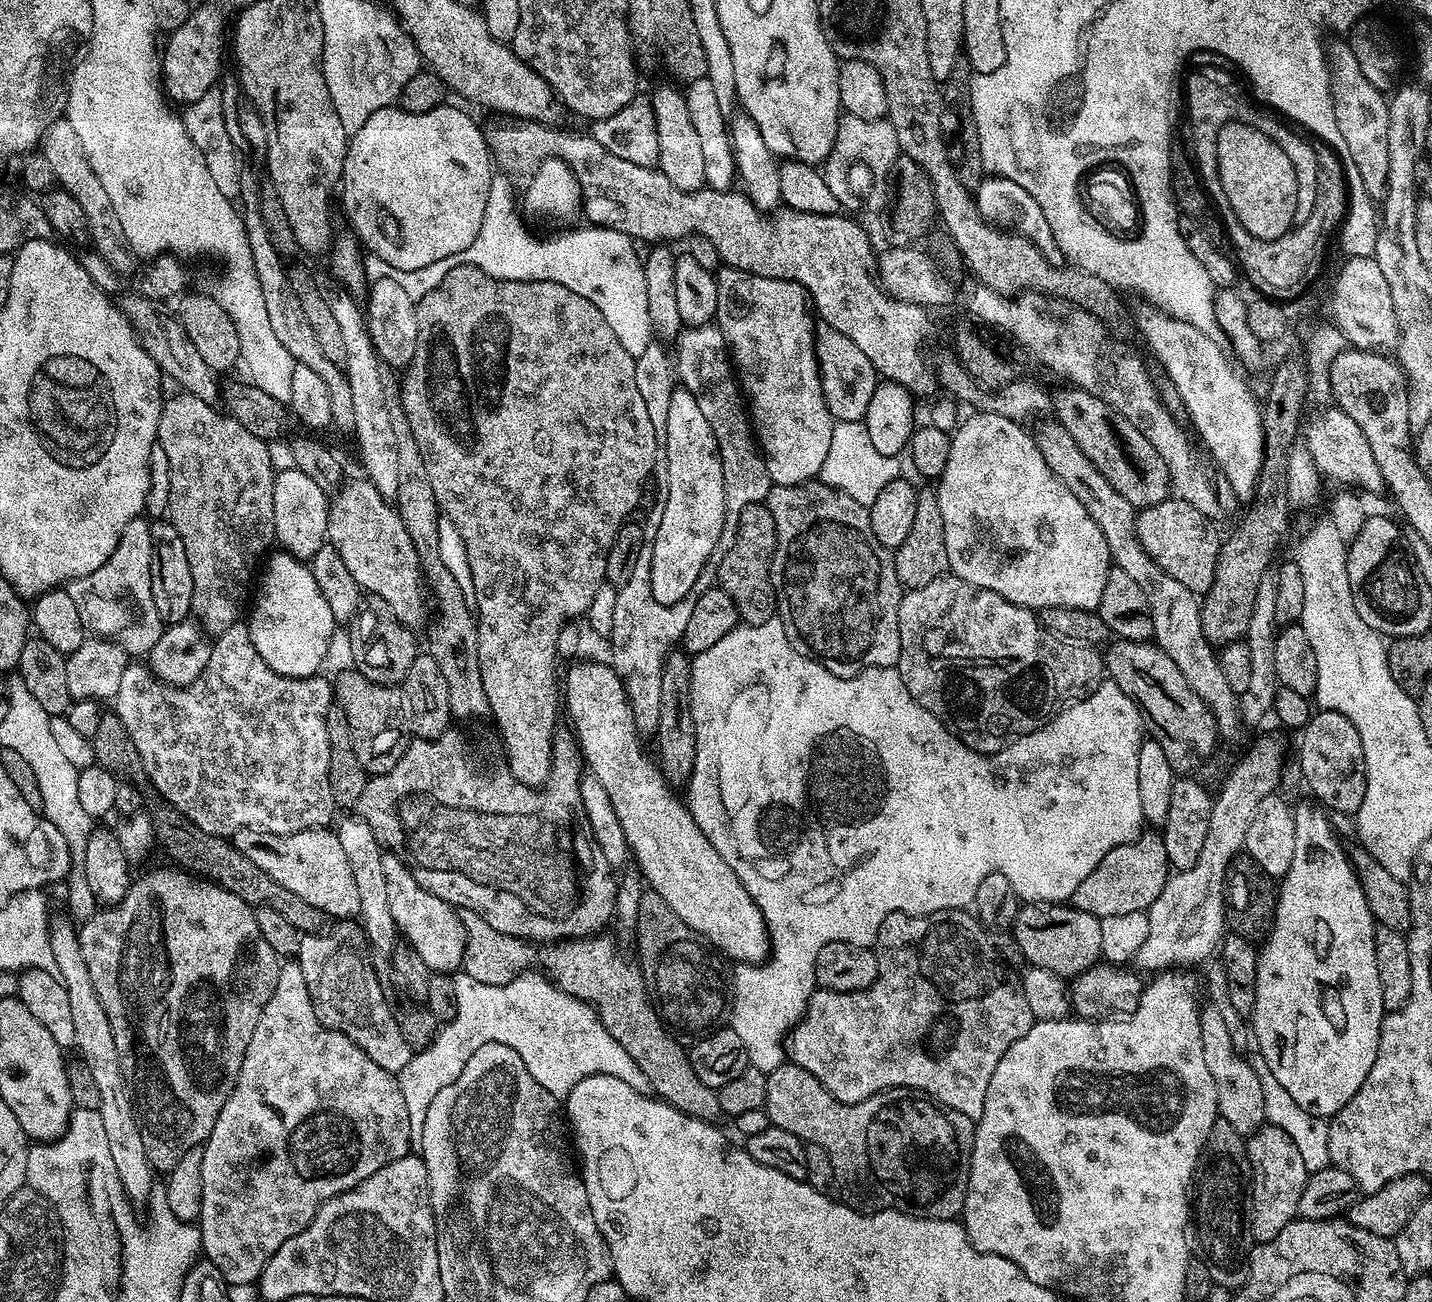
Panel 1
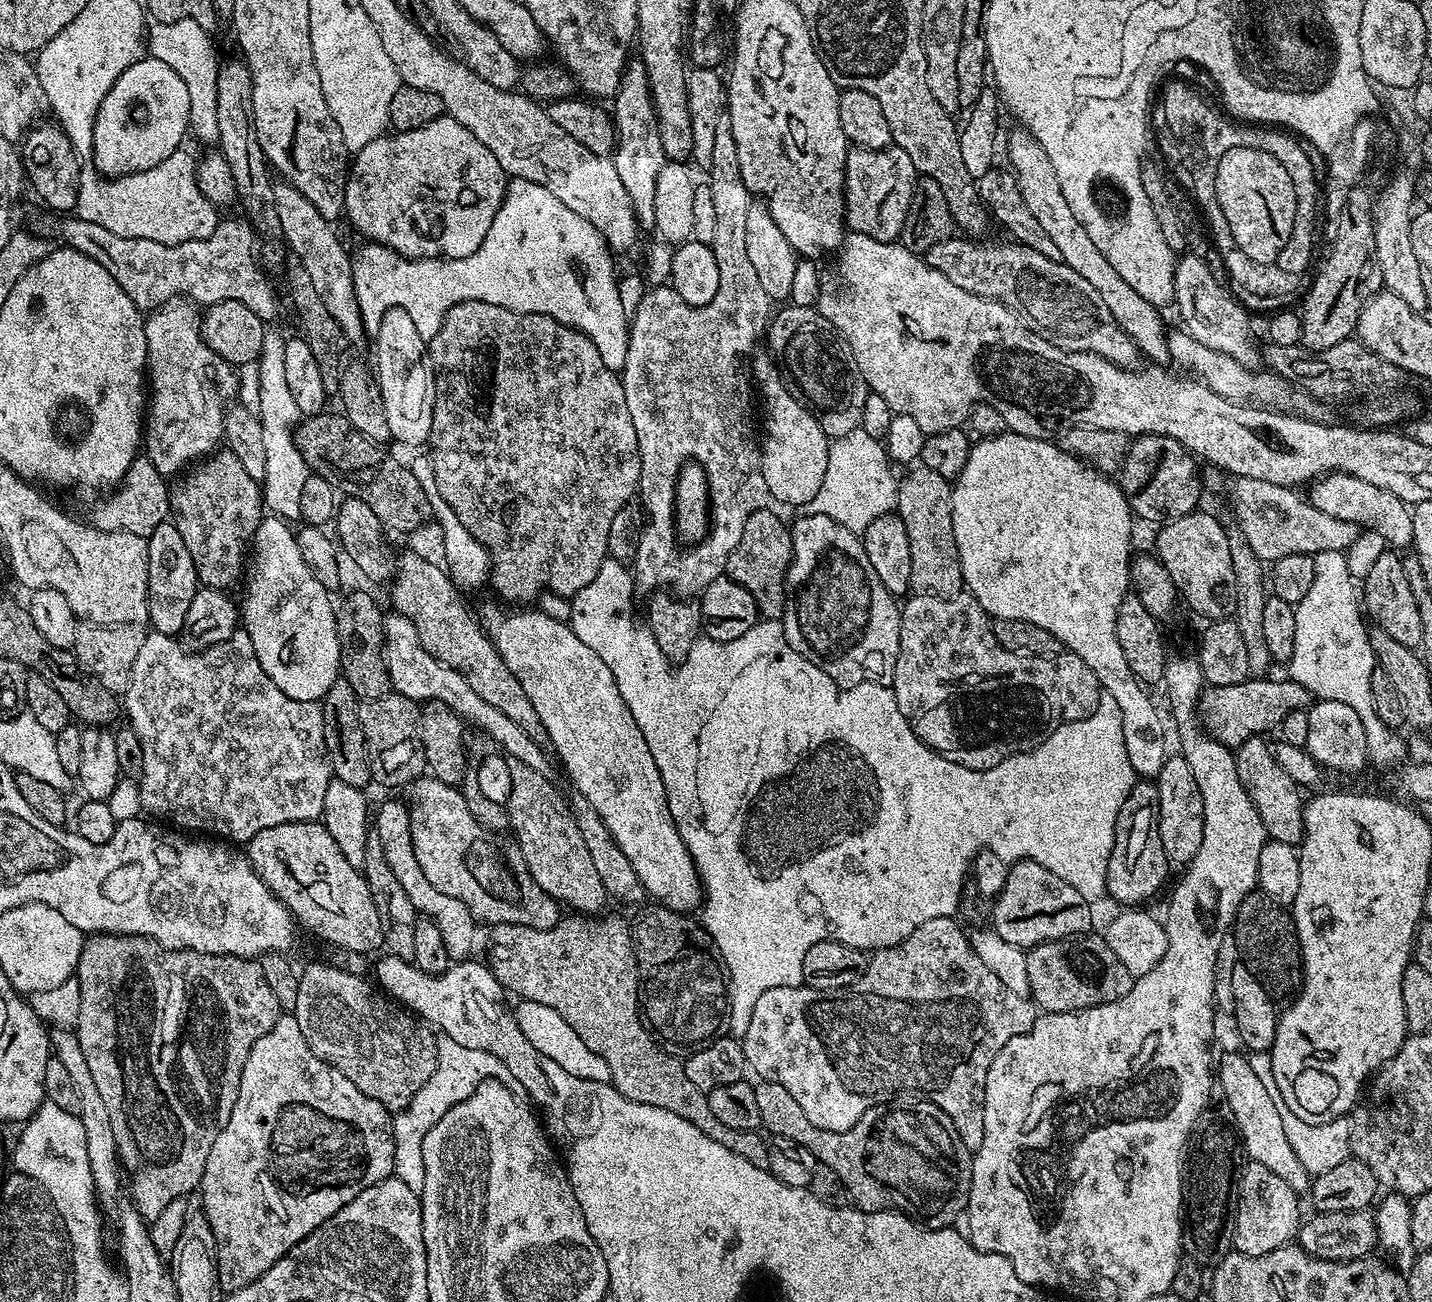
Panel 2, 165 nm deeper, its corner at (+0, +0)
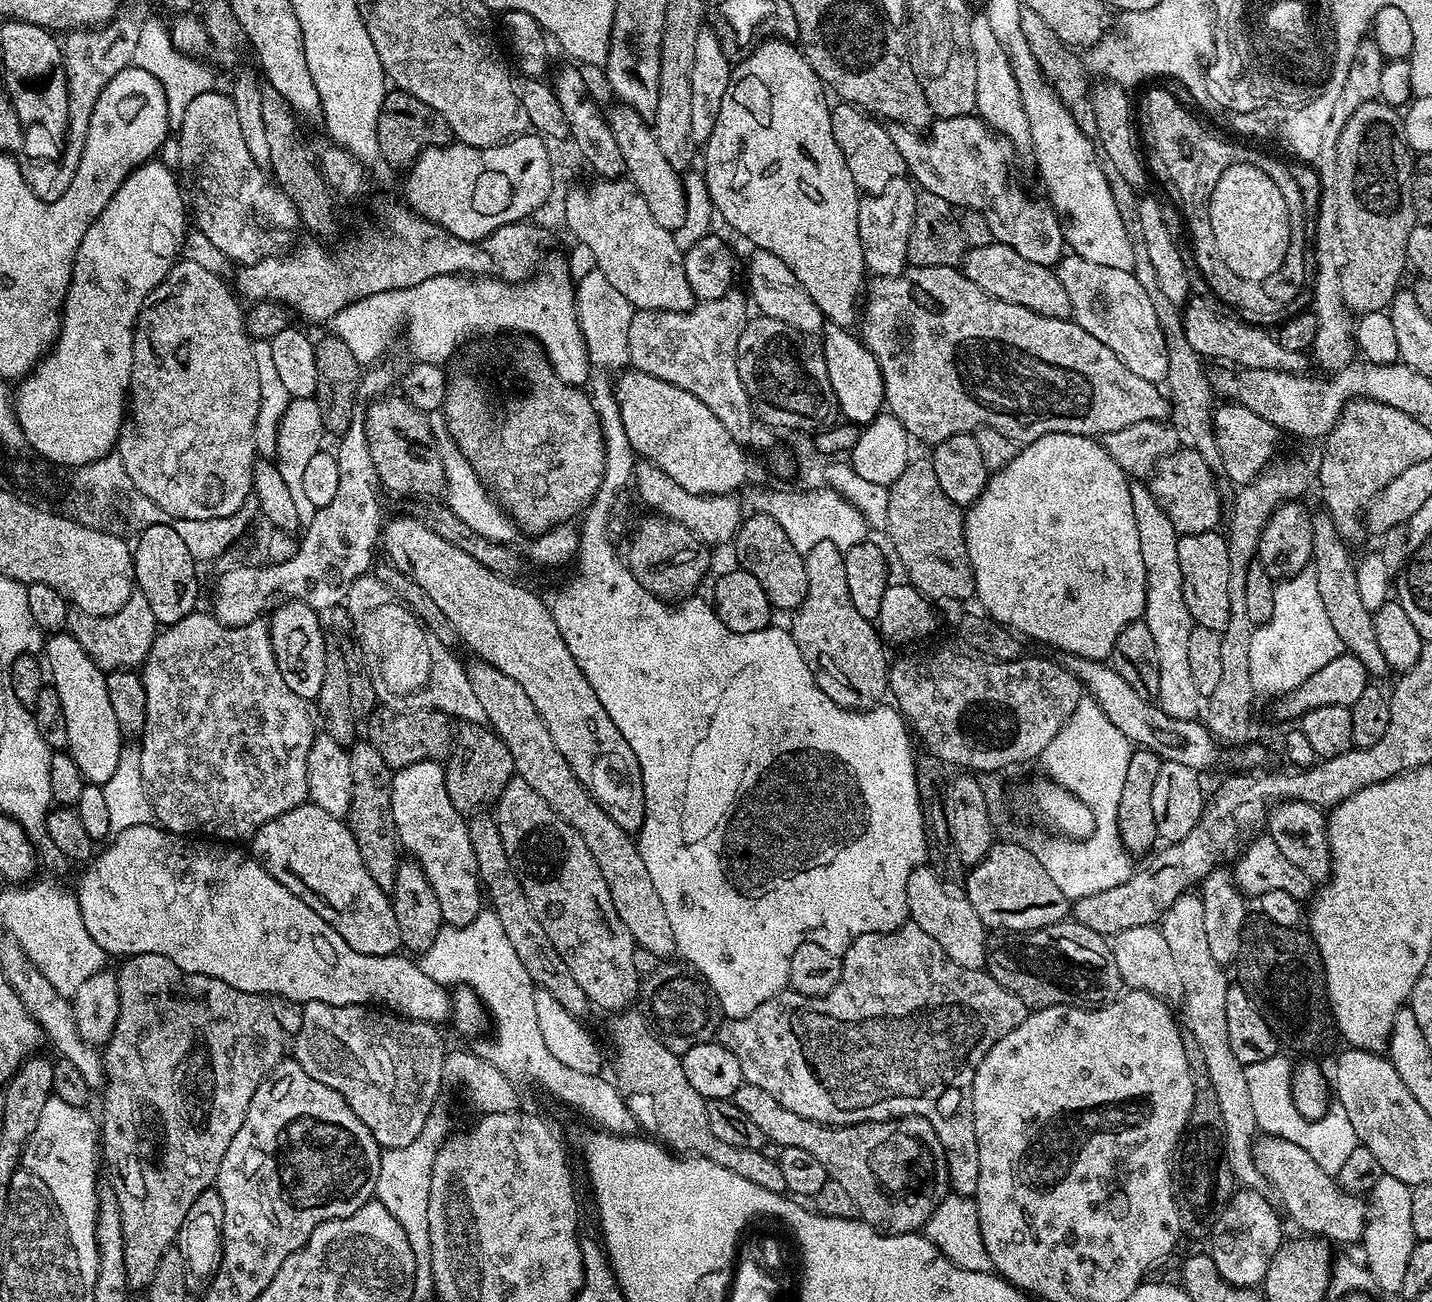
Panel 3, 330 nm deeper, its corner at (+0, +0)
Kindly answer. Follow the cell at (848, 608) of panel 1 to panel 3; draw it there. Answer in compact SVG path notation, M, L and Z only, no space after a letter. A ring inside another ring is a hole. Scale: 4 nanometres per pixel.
M823 540L807 549L804 556L806 566L806 598L795 609L796 616L790 623L790 631L807 662L818 686L835 704L849 710L868 710L889 691L888 673L890 659L884 653L885 641L874 627L873 621L862 618L850 600L846 584L844 553L829 540Z

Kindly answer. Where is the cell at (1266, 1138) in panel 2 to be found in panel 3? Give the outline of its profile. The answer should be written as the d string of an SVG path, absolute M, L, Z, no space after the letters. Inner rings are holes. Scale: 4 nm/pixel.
M1267 1134L1257 1135L1252 1146L1252 1157L1256 1168L1265 1181L1272 1183L1274 1191L1280 1195L1284 1203L1283 1211L1301 1228L1304 1234L1325 1238L1330 1242L1337 1240L1340 1244L1352 1244L1364 1234L1366 1204L1361 1197L1351 1196L1336 1186L1333 1173L1322 1170L1302 1150L1302 1146L1294 1146L1294 1142L1284 1140L1280 1136Z

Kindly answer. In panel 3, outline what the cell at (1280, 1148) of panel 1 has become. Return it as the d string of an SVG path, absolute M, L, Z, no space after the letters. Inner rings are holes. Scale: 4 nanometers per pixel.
M1244 1186L1233 1191L1227 1203L1219 1209L1210 1228L1210 1236L1212 1232L1210 1255L1214 1266L1225 1280L1237 1286L1259 1285L1274 1254L1286 1240L1284 1228L1280 1225L1281 1213L1279 1211L1276 1213L1272 1209L1271 1202L1256 1191L1260 1190L1252 1186Z

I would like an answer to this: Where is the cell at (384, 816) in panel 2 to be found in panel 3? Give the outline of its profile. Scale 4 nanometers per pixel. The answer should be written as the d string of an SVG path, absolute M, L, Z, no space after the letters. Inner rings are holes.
M435 759L395 769L388 811L399 847L412 855L409 857L419 864L426 874L426 882L430 882L434 894L438 894L438 906L442 906L445 925L461 928L470 926L482 910L482 881L474 871L465 817L451 805L446 792L445 769L445 765Z

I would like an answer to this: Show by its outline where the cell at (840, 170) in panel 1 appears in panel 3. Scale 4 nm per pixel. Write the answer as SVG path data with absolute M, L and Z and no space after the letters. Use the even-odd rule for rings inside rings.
M893 186L887 192L868 194L860 201L858 210L858 238L864 251L864 266L877 276L898 276L909 267L908 239L914 226L913 193L900 186Z

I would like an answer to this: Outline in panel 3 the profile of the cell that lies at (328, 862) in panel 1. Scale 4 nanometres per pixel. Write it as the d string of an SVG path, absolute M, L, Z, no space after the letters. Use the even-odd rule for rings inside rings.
M305 802L263 824L255 836L251 837L251 844L251 855L263 864L269 874L278 882L282 882L286 890L302 898L302 902L306 902L310 910L314 910L323 920L330 922L330 926L334 926L334 930L338 930L338 934L342 934L344 941L358 954L391 956L401 951L398 918L394 918L389 893L380 889L378 883L370 876L370 871L363 864L362 855L359 854L358 842L355 841L349 825L341 817L326 814L322 806Z

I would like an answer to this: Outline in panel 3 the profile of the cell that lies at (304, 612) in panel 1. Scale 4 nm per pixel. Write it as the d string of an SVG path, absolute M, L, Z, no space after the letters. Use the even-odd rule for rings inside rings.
M300 601L284 602L269 619L269 636L271 646L275 652L275 661L286 681L286 686L298 694L299 697L313 701L322 688L322 679L325 674L325 654L328 642L325 642L326 632L319 613L302 604Z

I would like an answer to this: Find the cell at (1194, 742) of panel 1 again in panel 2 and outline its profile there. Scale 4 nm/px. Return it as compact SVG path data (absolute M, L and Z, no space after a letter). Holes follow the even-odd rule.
M1291 678L1284 680L1248 679L1238 686L1208 686L1200 693L1198 705L1198 720L1205 733L1219 744L1225 744L1228 748L1236 749L1239 744L1246 742L1252 736L1264 736L1268 731L1279 729L1282 718L1299 708L1307 709L1313 703L1312 693L1306 691L1300 684L1294 683Z

